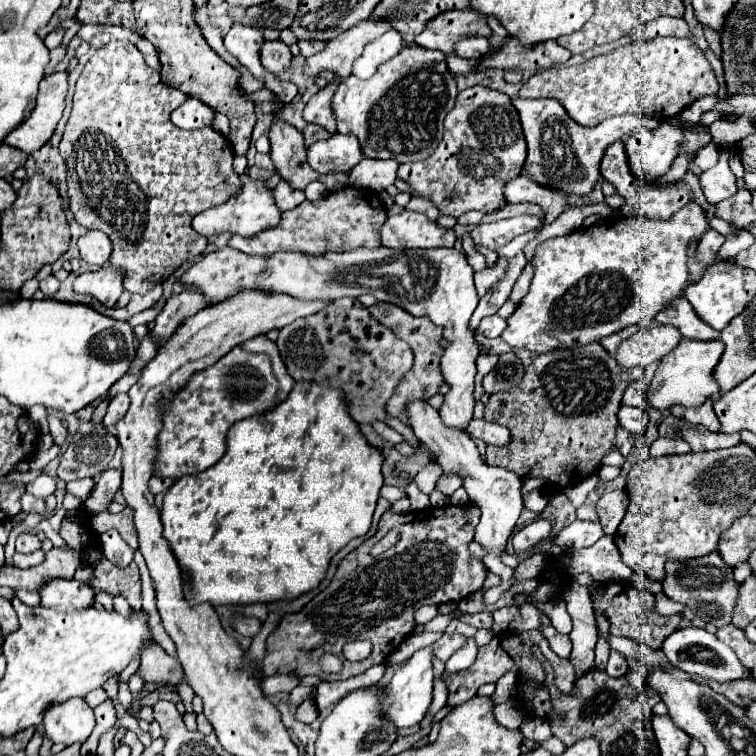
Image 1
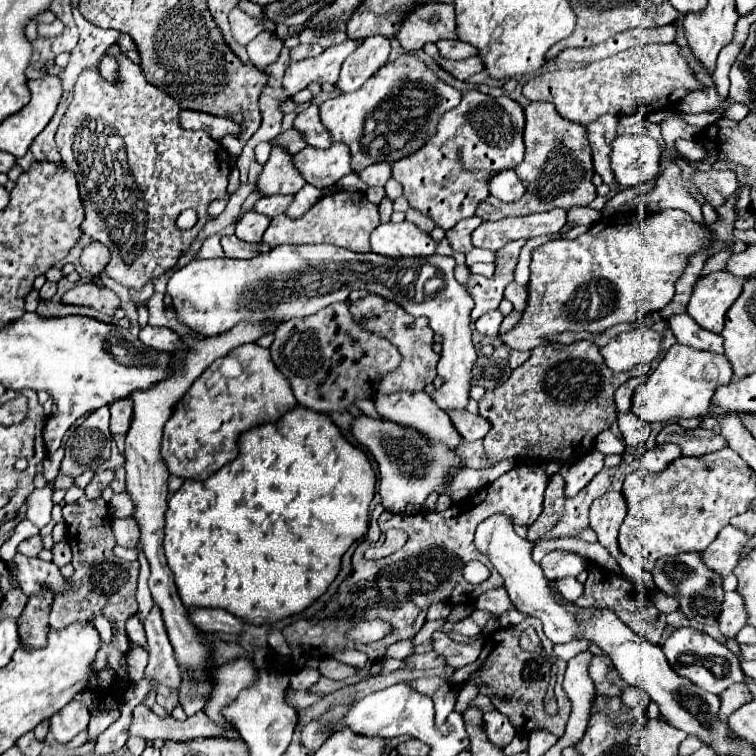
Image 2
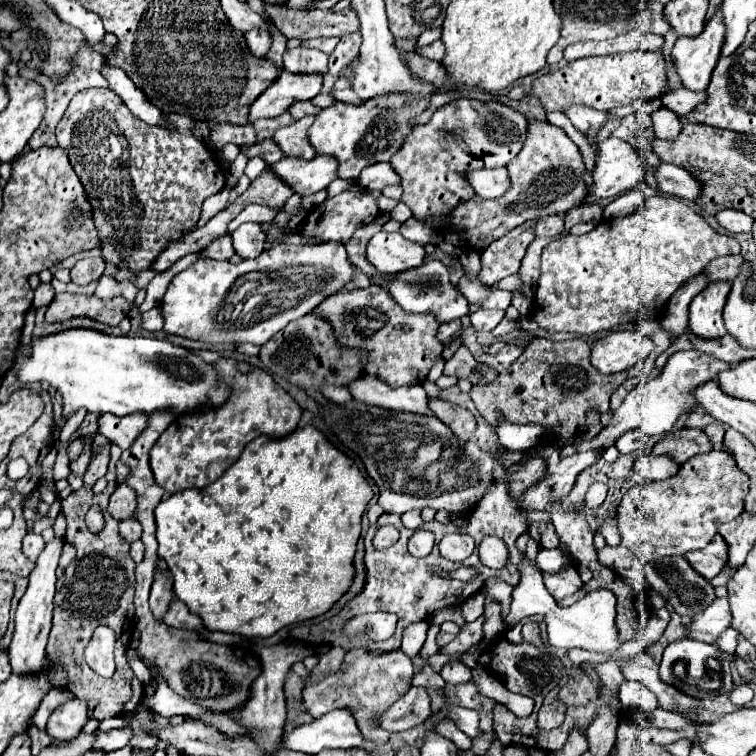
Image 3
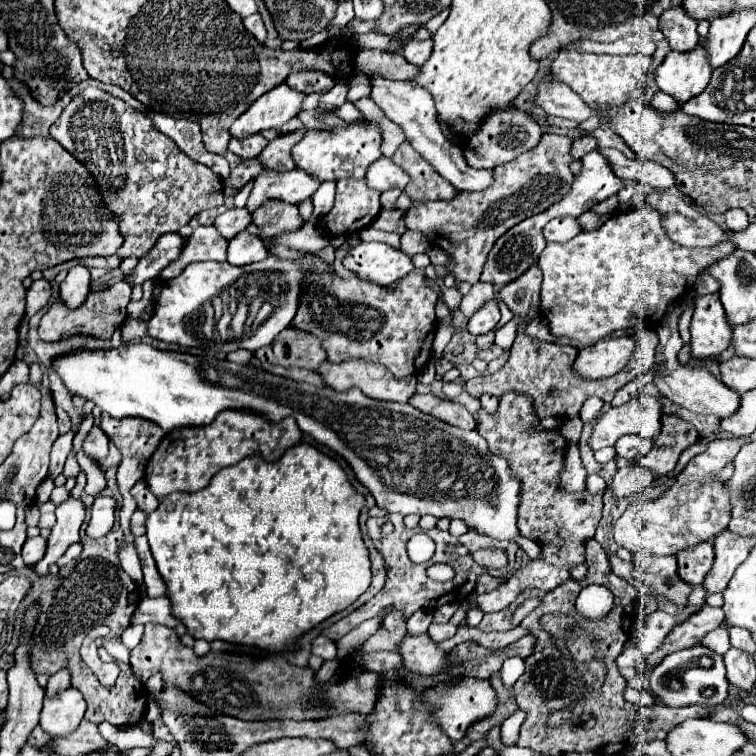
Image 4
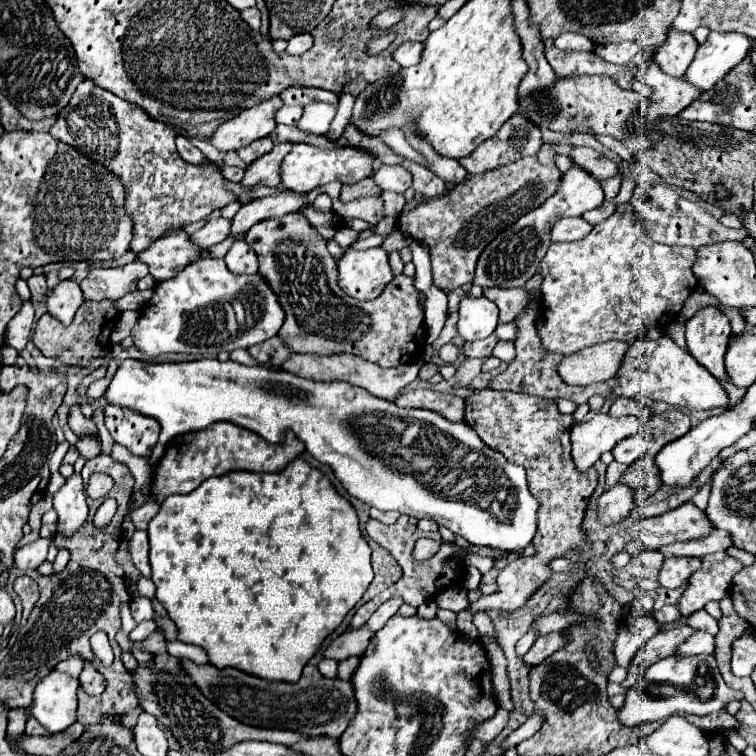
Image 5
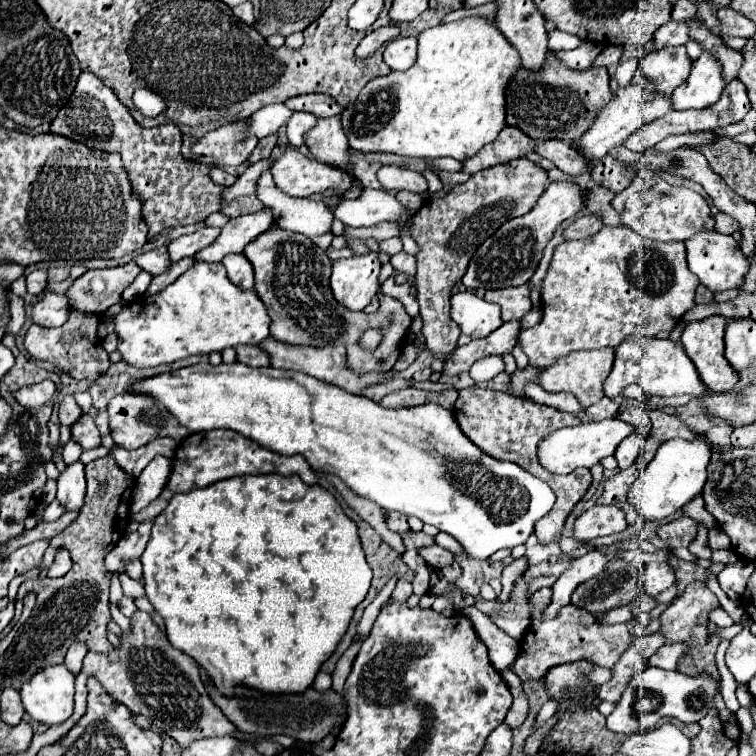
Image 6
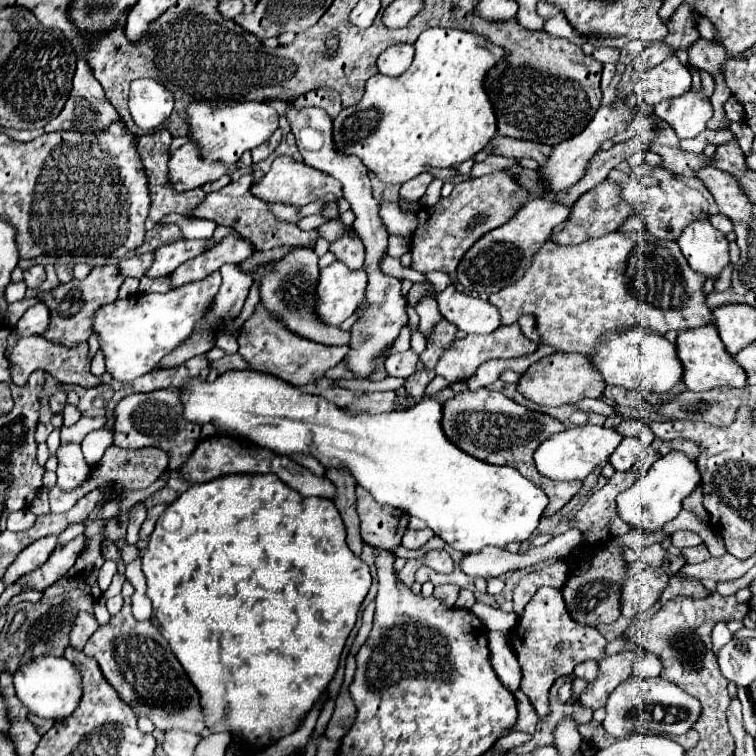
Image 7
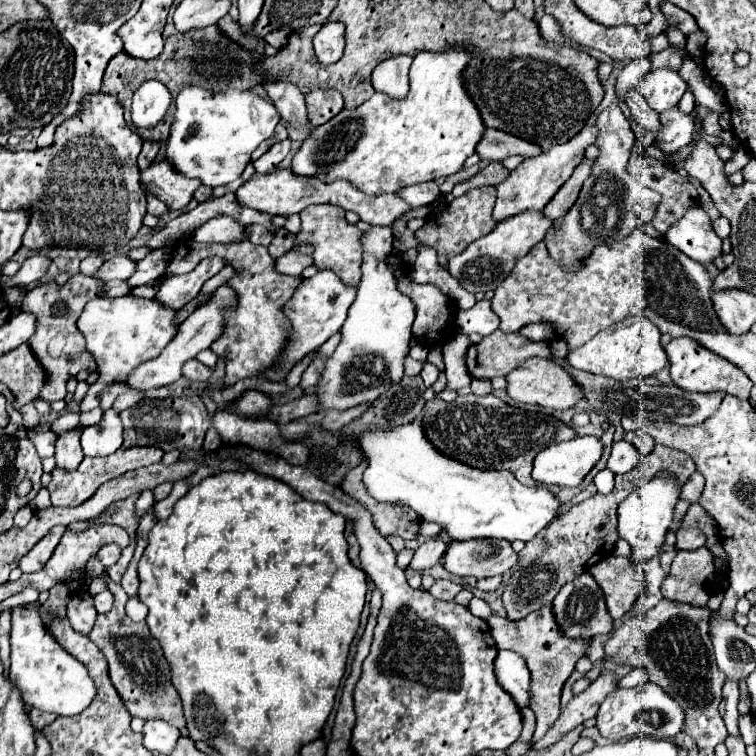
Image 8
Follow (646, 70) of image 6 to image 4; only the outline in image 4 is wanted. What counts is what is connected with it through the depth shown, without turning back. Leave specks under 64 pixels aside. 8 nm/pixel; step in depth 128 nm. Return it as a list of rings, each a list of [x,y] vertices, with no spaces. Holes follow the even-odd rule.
[[[672,8],[672,12],[664,12],[664,16],[660,16],[660,30],[670,42],[670,50],[674,52],[688,52],[700,42],[696,20],[684,16],[682,8]]]

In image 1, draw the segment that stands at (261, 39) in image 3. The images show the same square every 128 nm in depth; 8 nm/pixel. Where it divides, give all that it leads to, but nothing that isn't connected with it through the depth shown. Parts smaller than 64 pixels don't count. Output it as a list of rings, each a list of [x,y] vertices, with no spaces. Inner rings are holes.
[[[264,40],[260,46],[260,62],[270,72],[284,72],[290,68],[290,48],[282,40]]]

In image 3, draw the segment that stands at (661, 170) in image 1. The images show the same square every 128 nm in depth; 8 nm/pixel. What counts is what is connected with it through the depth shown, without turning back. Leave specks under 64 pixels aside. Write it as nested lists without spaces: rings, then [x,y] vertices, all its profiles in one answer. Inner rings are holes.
[[[608,138],[600,144],[596,168],[592,172],[592,188],[588,188],[582,204],[592,204],[600,198],[614,198],[624,190],[632,190],[644,178],[644,162],[628,142]]]

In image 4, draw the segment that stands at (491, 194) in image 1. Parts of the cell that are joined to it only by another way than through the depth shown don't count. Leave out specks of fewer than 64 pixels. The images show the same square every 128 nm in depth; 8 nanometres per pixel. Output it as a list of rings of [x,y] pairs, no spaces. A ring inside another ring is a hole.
[[[520,110],[494,112],[492,116],[488,116],[488,120],[484,120],[484,124],[480,126],[480,132],[476,132],[466,140],[464,158],[476,170],[492,170],[498,164],[506,164],[518,158],[520,154],[532,150],[540,142],[540,136],[542,136],[540,126],[526,112],[520,112]],[[402,142],[392,162],[404,168],[410,176],[410,182],[404,192],[412,198],[412,202],[450,200],[452,196],[456,196],[456,188],[452,188],[452,184],[448,184],[434,168],[430,168],[430,164],[424,162],[424,158],[420,158],[420,154],[412,150],[408,142]]]

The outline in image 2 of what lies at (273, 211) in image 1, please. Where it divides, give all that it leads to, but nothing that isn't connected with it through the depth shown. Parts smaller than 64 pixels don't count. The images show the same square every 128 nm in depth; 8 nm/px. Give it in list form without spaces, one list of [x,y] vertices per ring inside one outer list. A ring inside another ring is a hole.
[[[184,210],[177,218],[176,224],[180,229],[187,229],[197,222],[197,214],[194,210]],[[248,210],[236,224],[236,236],[244,242],[258,244],[262,240],[264,230],[268,228],[268,224],[270,224],[268,216],[260,216],[260,214]]]

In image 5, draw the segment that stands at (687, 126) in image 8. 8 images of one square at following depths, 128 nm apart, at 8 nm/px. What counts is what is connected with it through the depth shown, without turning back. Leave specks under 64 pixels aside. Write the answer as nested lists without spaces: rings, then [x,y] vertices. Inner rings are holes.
[[[710,32],[706,44],[698,46],[698,52],[686,70],[684,78],[700,92],[708,92],[720,82],[736,64],[746,58],[752,40],[736,32]]]

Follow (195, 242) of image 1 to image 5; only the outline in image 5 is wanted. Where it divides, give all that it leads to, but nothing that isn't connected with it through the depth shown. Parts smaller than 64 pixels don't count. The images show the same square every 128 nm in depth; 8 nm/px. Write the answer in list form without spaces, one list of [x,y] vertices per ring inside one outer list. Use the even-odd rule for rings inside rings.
[[[84,80],[76,88],[50,134],[120,176],[126,188],[126,212],[134,218],[132,252],[136,254],[164,236],[164,232],[180,230],[236,200],[226,190],[220,168],[214,162],[194,166],[178,156],[178,130],[174,126],[148,118],[142,108],[96,86],[92,80]]]

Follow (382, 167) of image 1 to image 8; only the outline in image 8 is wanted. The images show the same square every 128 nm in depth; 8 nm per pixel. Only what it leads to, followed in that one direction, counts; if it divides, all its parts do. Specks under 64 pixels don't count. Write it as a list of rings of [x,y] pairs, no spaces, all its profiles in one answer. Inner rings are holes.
[[[428,182],[428,184],[414,184],[412,188],[406,188],[406,192],[400,194],[400,198],[404,202],[408,202],[410,206],[418,208],[418,206],[428,206],[432,204],[438,196],[440,196],[440,188],[436,182]]]

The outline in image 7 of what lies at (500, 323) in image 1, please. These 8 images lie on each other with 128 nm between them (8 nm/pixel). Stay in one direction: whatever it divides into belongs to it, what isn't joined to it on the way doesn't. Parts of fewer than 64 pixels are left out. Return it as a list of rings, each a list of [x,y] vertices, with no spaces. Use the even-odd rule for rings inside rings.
[[[385,254],[382,258],[382,262],[380,263],[380,269],[384,274],[388,274],[390,276],[394,276],[400,280],[408,279],[413,283],[423,283],[428,284],[431,288],[432,283],[426,280],[426,277],[423,273],[415,271],[411,267],[403,268],[400,259],[392,258]],[[454,286],[435,294],[440,314],[466,334],[490,334],[500,328],[500,312],[490,302],[466,296]]]

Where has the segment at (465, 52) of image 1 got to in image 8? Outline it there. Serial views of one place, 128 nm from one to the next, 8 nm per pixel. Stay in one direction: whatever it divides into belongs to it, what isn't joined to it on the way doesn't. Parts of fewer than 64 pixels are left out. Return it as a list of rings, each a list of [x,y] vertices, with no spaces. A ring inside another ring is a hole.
[[[394,56],[378,64],[372,72],[372,86],[376,92],[386,94],[388,98],[402,100],[408,96],[408,68],[412,58],[410,56]]]

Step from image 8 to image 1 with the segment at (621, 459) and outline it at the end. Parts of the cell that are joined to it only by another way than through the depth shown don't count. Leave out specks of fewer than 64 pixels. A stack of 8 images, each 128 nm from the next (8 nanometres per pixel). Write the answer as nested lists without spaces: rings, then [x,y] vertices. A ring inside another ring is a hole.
[[[622,406],[618,412],[618,424],[632,432],[634,436],[644,436],[646,432],[646,424],[648,424],[648,414],[640,408],[632,408],[632,406]]]

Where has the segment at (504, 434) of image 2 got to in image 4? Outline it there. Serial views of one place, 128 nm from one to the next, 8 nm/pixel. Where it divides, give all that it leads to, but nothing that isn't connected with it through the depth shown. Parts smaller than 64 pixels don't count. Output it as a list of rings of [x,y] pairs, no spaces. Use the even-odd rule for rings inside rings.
[[[526,324],[518,328],[516,340],[510,348],[510,358],[496,374],[478,376],[478,378],[472,378],[472,380],[466,382],[466,390],[472,396],[478,398],[482,392],[502,396],[504,392],[518,390],[518,392],[524,392],[524,394],[532,396],[534,408],[536,408],[540,418],[546,418],[546,416],[574,418],[574,416],[578,416],[578,412],[580,412],[580,408],[582,408],[582,404],[586,402],[588,396],[598,396],[604,402],[610,402],[614,398],[614,394],[624,384],[628,384],[630,380],[634,380],[640,374],[648,372],[654,364],[654,348],[656,348],[658,336],[652,330],[640,330],[636,334],[636,344],[638,346],[636,346],[634,356],[630,358],[630,366],[626,366],[622,372],[618,372],[616,376],[610,376],[606,380],[580,380],[580,376],[576,376],[572,372],[572,360],[576,358],[576,352],[578,352],[576,348],[558,346],[558,344],[552,344],[552,342],[542,342],[538,338],[530,338],[525,334],[525,328]]]

